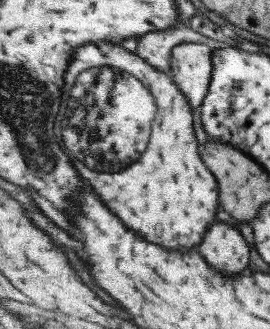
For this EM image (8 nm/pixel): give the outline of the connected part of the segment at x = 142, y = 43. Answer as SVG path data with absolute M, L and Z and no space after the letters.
M180 23L180 25L170 26L166 30L150 32L140 37L135 52L140 54L142 58L146 58L146 61L150 62L152 66L156 66L158 70L170 73L172 50L184 42L208 43L212 49L224 46L220 42L205 37L202 33Z

